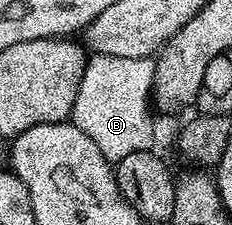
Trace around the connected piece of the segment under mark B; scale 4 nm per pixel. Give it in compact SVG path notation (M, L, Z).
M110 55L88 56L83 73L83 81L79 85L79 93L75 97L71 122L95 145L99 145L99 153L112 164L117 164L123 157L131 153L148 151L153 144L153 119L149 116L151 111L151 92L153 90L153 78L157 60L153 57L111 57Z

